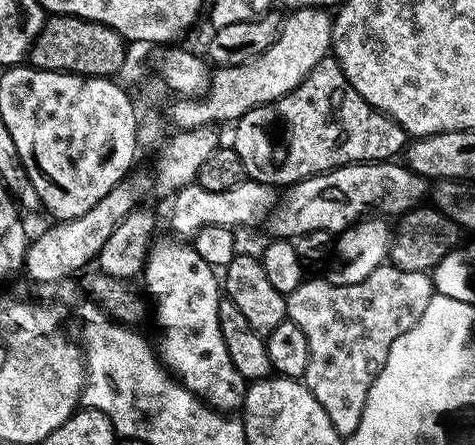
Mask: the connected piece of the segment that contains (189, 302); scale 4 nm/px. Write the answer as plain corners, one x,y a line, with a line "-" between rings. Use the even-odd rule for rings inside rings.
178,238
169,239
155,239
151,243
144,269
144,292
152,301
152,316
158,319
159,324
156,355
167,373
173,374
179,384
202,397
219,412
233,413
241,409
248,381
232,364
220,328
220,306
224,292
220,287
219,273
211,264
204,262
200,254
196,254
193,243

